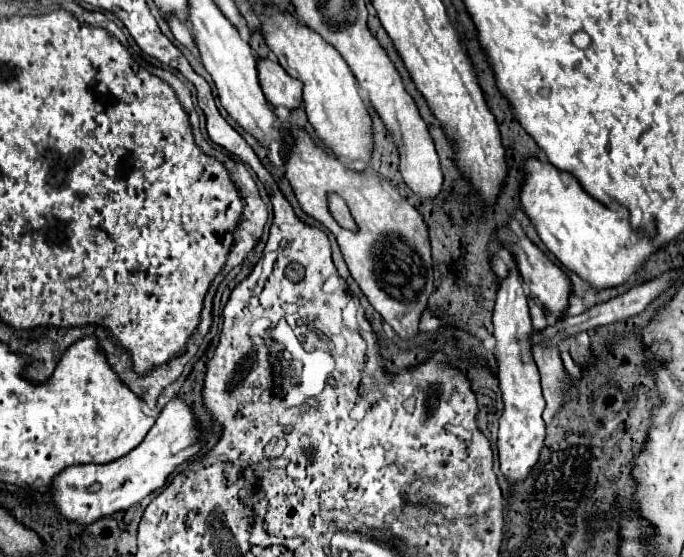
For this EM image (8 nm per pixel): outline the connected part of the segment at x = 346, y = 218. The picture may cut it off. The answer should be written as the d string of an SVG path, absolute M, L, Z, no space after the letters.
M329 194L329 210L333 215L334 219L346 229L350 229L352 231L357 230L357 225L352 218L350 211L346 205L346 203L336 194Z

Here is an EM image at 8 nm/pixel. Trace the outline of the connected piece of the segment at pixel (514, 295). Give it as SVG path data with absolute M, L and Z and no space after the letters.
M513 263L509 267L509 275L501 279L495 311L493 311L493 325L495 325L495 359L499 365L497 377L503 397L503 415L499 419L499 437L497 437L497 449L499 449L499 465L501 473L509 481L525 481L529 477L529 471L537 463L537 457L541 455L541 447L545 443L545 421L541 419L545 409L545 399L541 393L539 383L539 371L535 367L535 361L531 357L531 343L529 335L533 331L531 319L529 319L529 307L527 297L523 293L521 273L517 265Z

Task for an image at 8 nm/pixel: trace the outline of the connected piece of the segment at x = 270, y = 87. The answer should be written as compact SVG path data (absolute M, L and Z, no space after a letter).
M259 59L257 71L259 71L261 89L271 105L287 107L291 111L301 107L303 87L279 63L273 63L269 59Z

